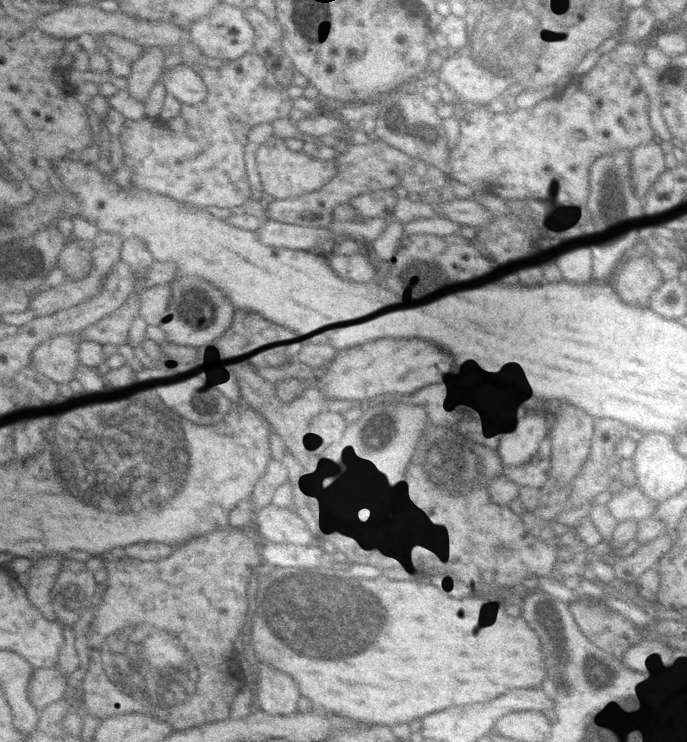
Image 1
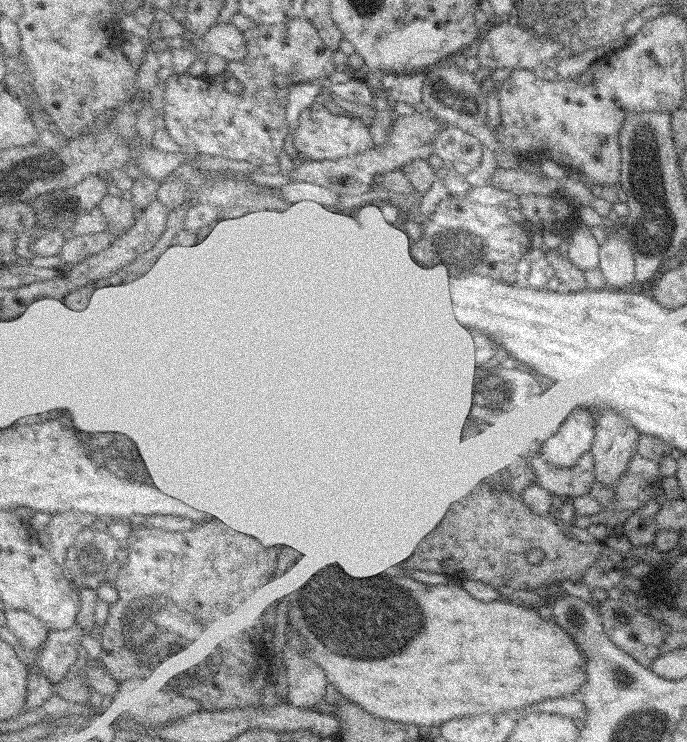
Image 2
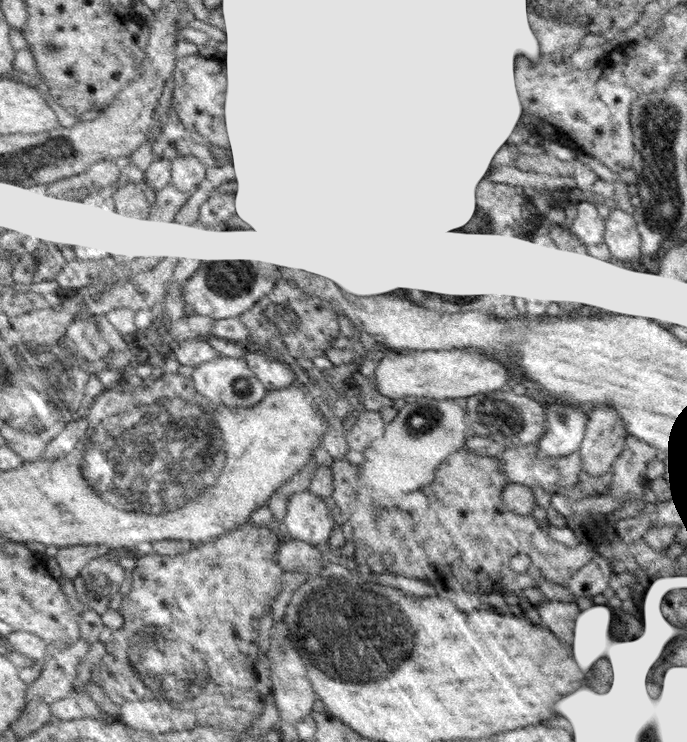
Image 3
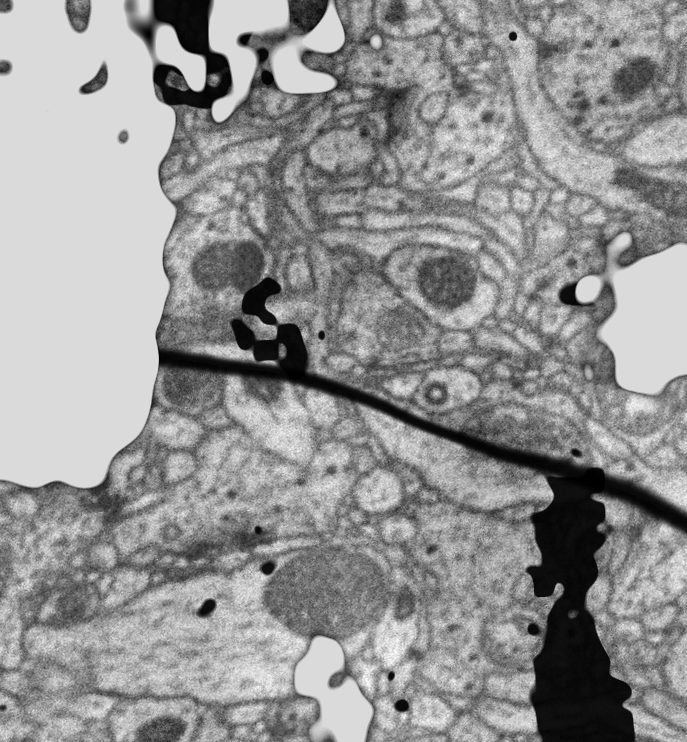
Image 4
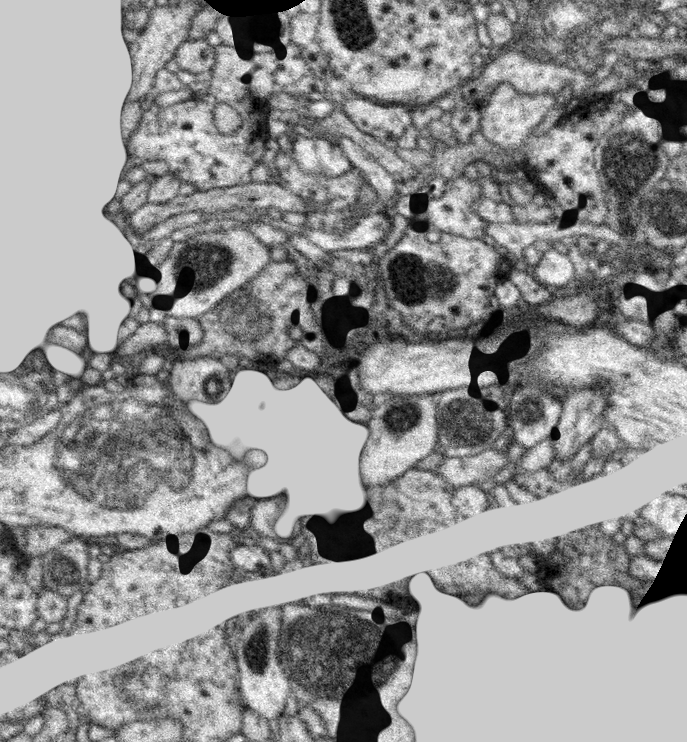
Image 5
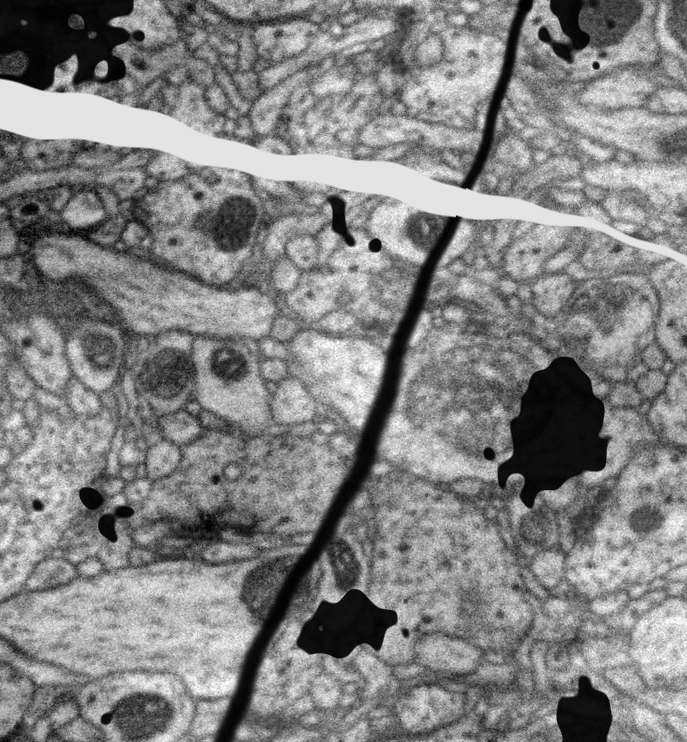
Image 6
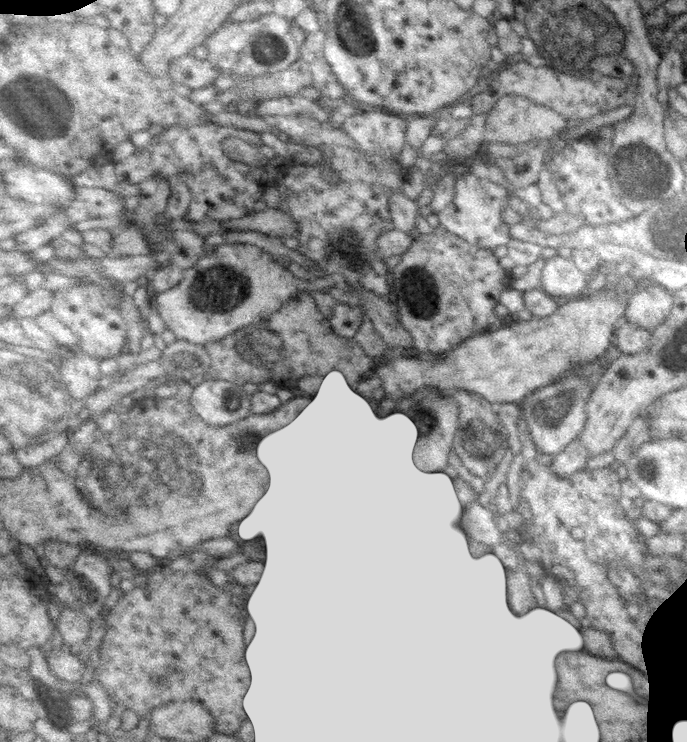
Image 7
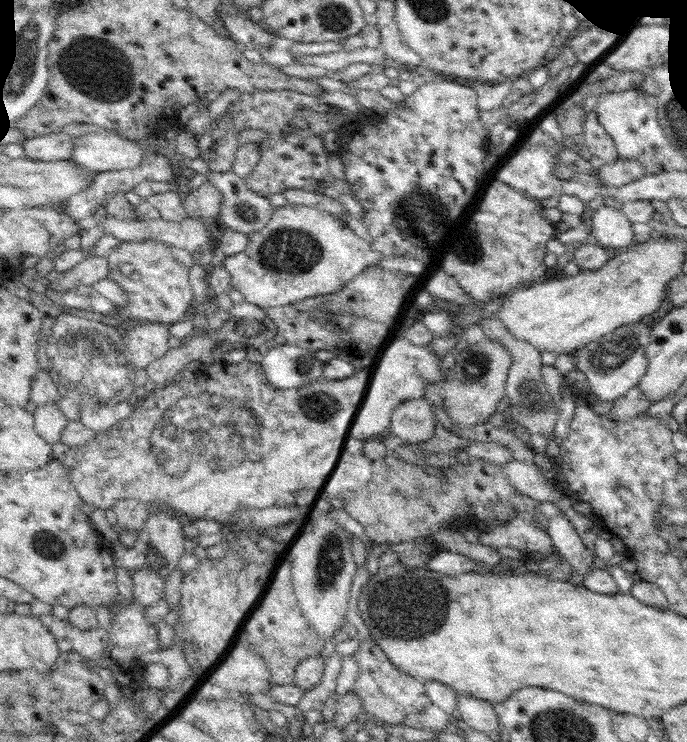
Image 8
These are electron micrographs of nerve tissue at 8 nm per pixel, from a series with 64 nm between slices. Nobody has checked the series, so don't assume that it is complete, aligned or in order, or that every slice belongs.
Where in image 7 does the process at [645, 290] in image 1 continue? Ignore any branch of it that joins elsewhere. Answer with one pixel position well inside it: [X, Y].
[648, 307]

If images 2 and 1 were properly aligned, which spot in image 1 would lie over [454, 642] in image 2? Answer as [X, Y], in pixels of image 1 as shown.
[423, 639]

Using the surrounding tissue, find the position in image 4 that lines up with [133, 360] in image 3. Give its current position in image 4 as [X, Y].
[543, 362]

